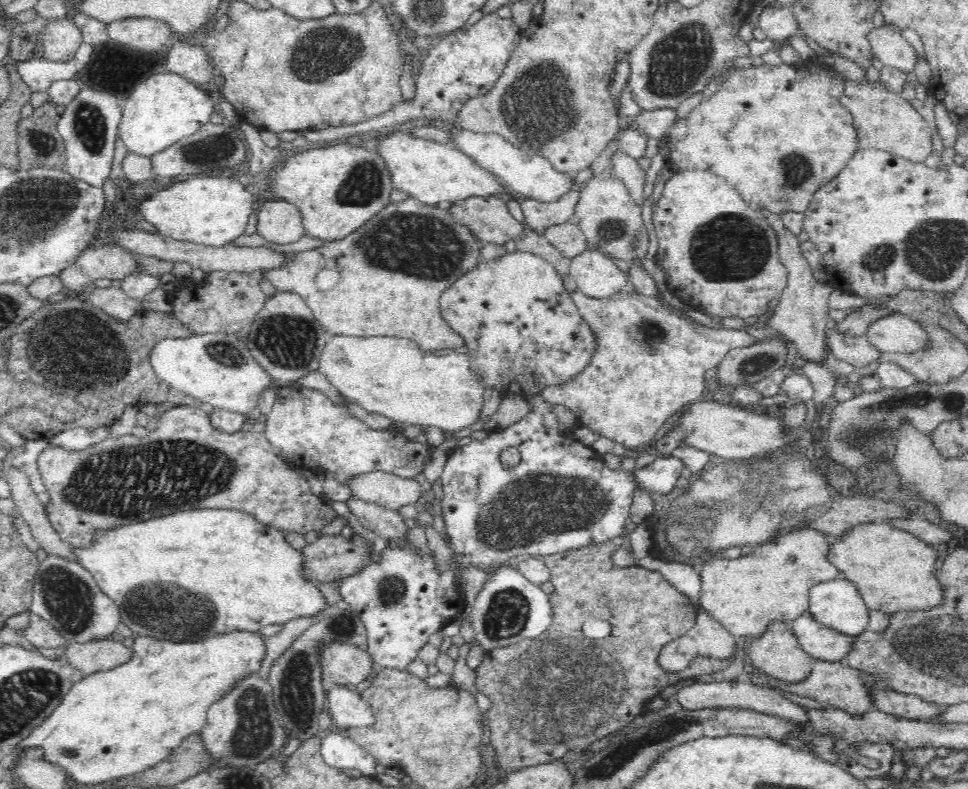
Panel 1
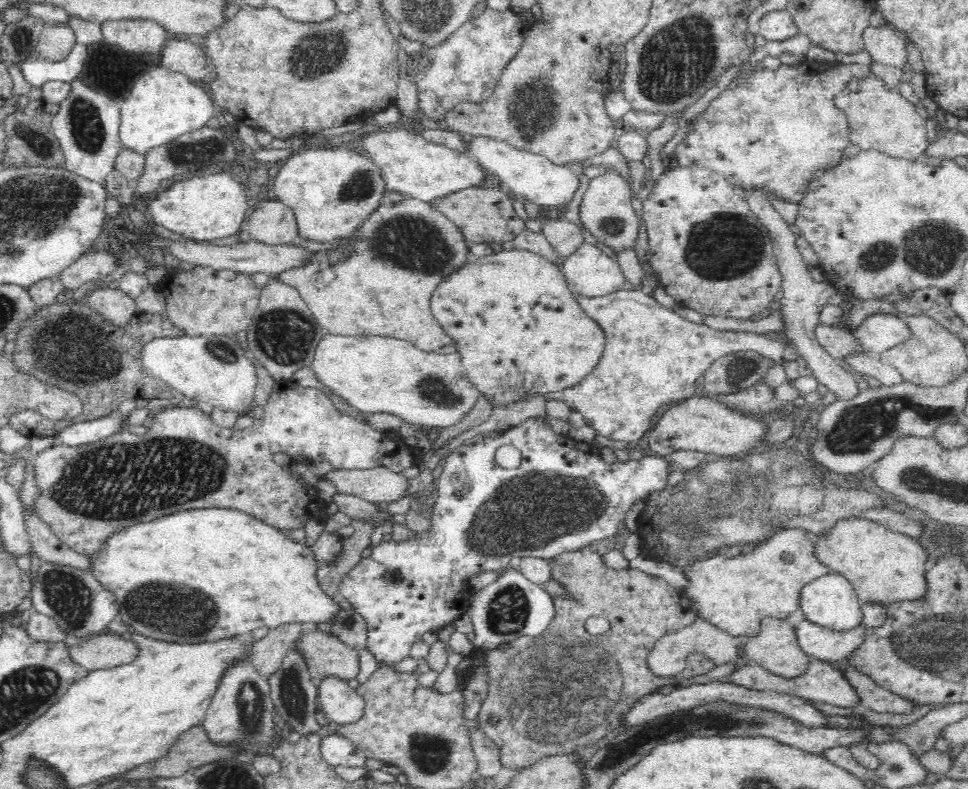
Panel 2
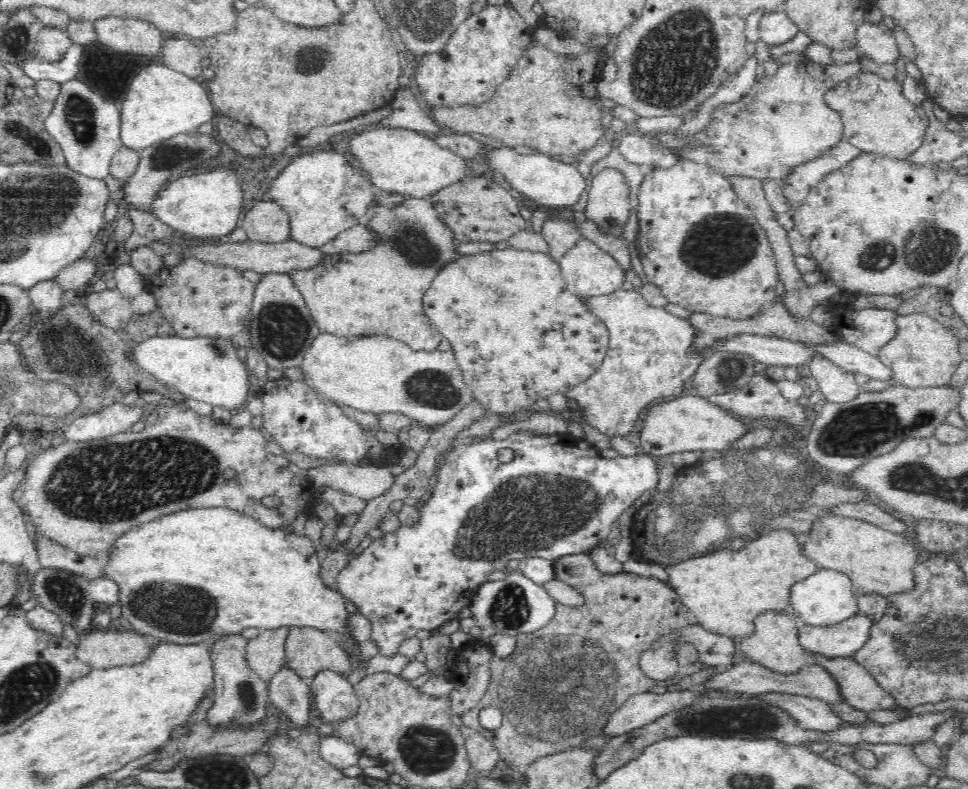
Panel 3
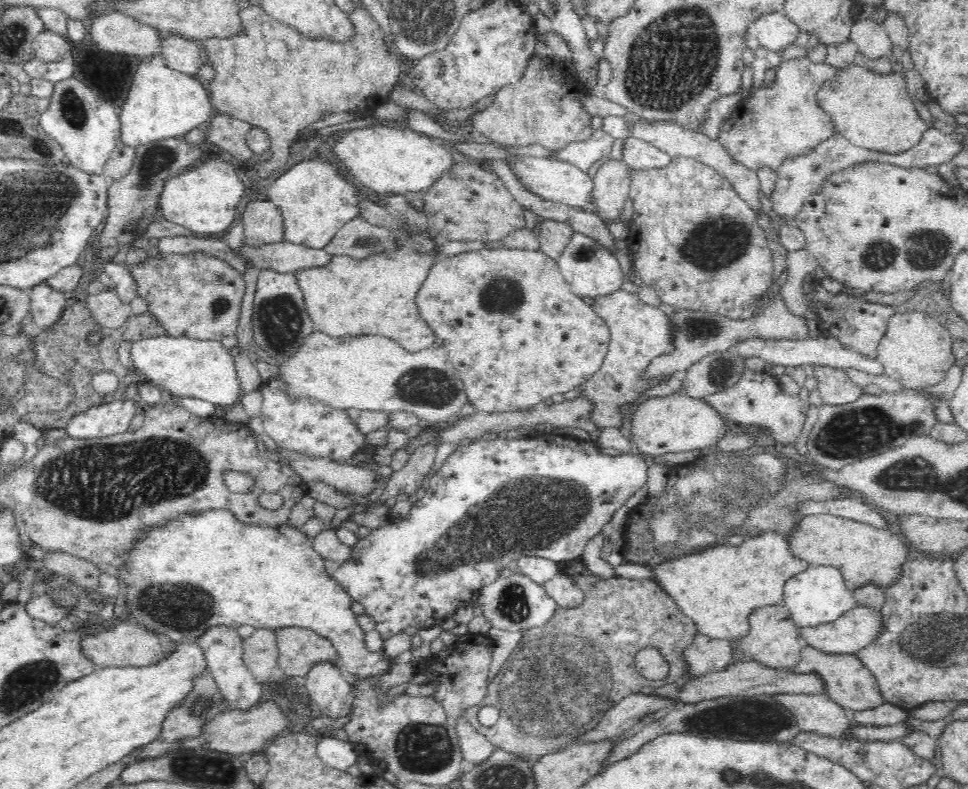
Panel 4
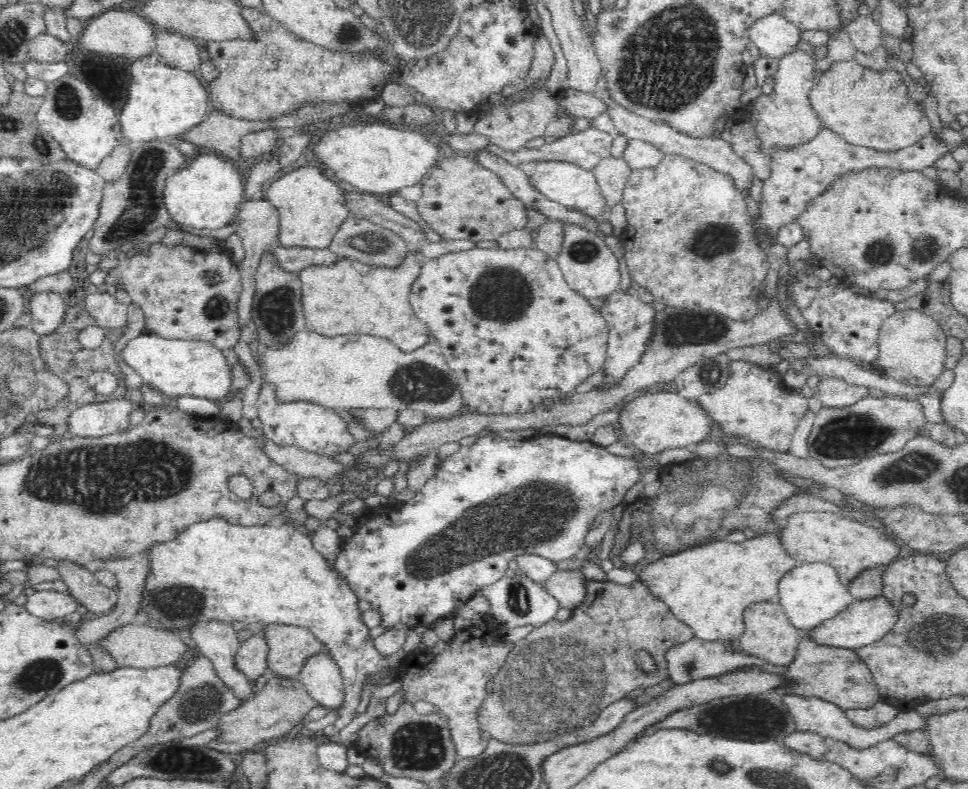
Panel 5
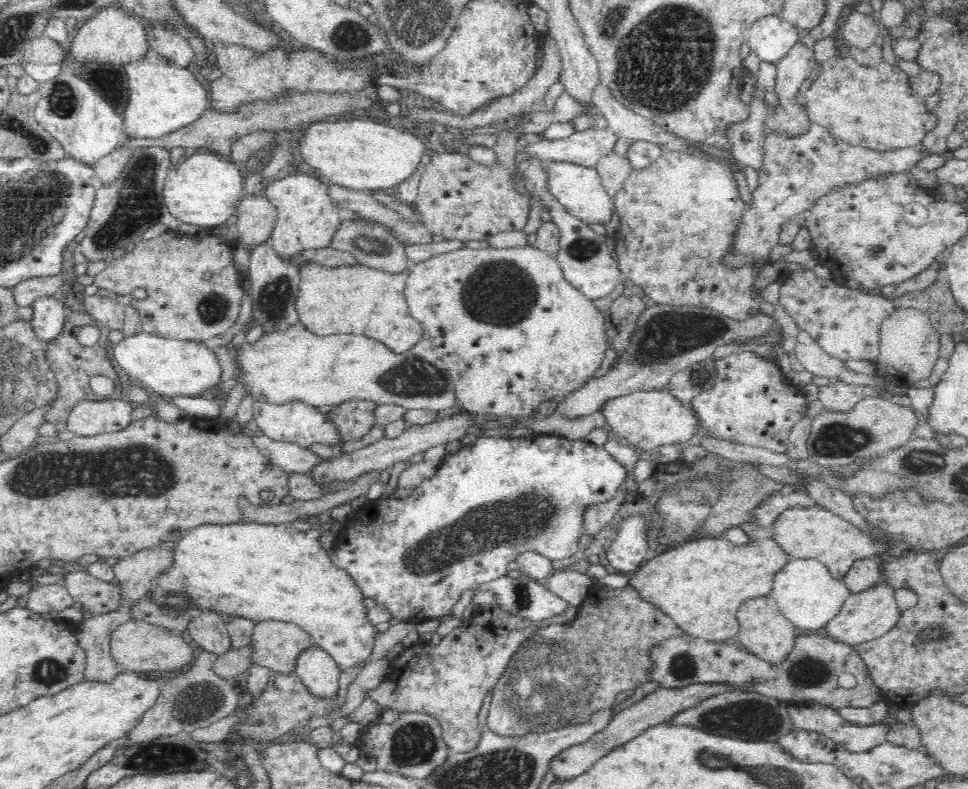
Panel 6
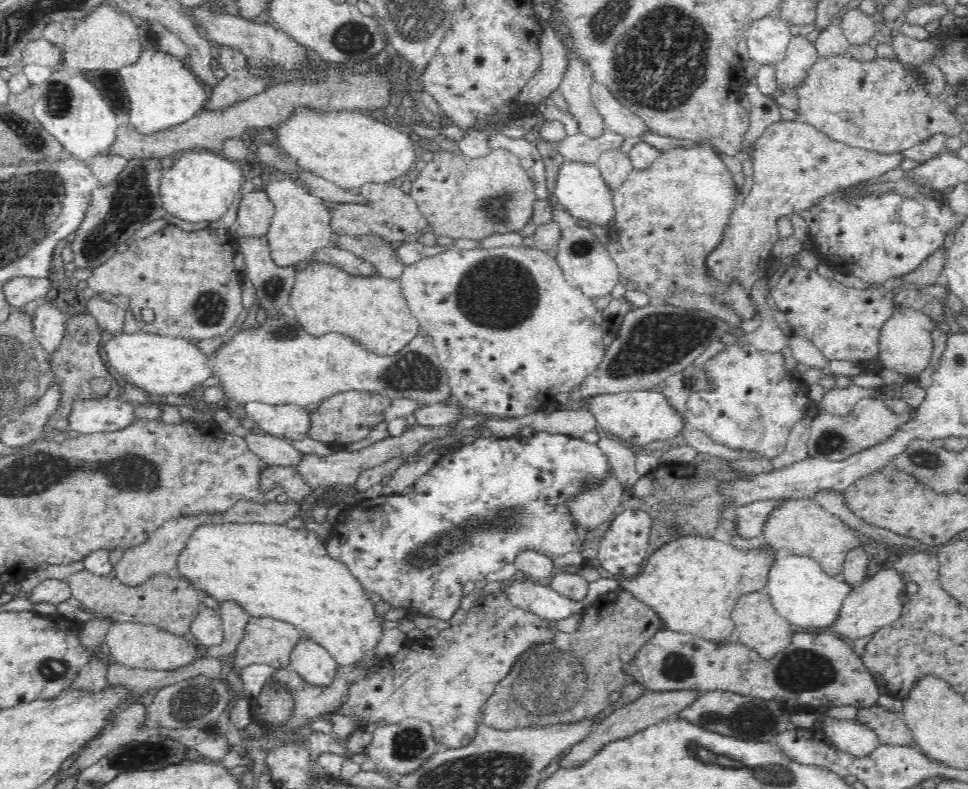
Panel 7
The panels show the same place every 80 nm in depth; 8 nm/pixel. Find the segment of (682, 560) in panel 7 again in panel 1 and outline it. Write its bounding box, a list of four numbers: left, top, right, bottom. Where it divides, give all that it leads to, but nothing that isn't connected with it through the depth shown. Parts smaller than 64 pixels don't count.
[697,527,840,637]

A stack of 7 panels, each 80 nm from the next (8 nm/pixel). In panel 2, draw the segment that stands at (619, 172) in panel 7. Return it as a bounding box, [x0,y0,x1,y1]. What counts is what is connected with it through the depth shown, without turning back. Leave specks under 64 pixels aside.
[579,169,638,249]

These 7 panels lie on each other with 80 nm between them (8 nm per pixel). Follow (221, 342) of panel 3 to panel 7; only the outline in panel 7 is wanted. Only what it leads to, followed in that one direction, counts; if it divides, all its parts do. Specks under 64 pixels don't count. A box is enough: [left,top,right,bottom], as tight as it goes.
[102,329,210,398]

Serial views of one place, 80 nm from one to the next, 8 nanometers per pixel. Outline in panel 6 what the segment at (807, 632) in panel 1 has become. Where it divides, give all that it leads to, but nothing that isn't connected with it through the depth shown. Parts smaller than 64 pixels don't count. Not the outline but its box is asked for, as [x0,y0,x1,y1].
[823,576,901,646]

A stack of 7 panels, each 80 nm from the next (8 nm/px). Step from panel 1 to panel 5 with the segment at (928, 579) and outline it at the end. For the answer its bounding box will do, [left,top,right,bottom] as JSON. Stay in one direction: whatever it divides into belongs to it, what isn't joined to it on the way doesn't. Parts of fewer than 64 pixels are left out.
[780,511,900,585]

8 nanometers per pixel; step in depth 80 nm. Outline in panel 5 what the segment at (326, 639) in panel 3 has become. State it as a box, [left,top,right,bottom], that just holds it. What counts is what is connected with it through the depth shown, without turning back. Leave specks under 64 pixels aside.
[258,623,325,679]

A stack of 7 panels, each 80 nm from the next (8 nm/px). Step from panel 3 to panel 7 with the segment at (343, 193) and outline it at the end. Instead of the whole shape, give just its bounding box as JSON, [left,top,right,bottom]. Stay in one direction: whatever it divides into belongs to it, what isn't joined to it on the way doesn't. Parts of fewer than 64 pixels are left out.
[264,179,334,268]

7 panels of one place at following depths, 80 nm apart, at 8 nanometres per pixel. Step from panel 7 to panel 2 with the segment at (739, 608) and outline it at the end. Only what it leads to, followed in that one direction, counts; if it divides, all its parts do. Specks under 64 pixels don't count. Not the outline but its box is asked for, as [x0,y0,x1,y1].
[743,617,813,678]

